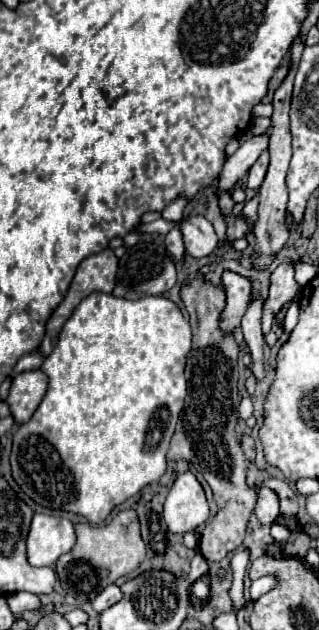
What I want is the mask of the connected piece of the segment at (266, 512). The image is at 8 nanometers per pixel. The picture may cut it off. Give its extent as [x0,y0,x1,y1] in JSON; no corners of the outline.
[256,489,278,525]

